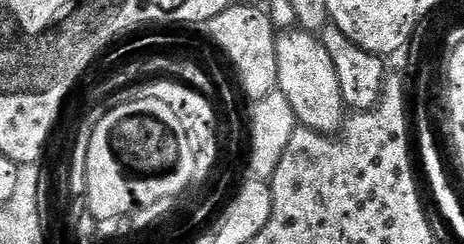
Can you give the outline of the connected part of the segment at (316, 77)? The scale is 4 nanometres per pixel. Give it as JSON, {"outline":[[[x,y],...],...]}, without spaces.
{"outline":[[[301,28],[278,34],[276,44],[276,68],[278,69],[278,89],[288,96],[288,104],[292,104],[295,119],[305,129],[314,130],[317,134],[333,136],[342,128],[344,121],[344,103],[340,92],[340,80],[336,80],[336,67],[332,65],[332,56],[328,56],[328,48],[315,35],[307,34]]]}

